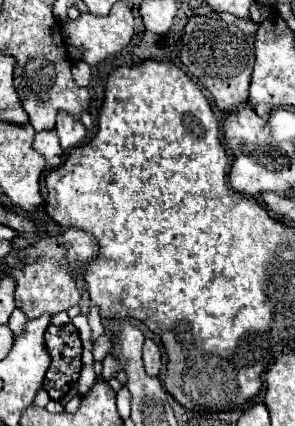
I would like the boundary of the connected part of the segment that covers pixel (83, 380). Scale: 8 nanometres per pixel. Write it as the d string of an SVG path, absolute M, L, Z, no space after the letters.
M84 366L84 368L82 368L82 374L80 374L80 378L78 378L78 396L80 396L80 398L86 396L88 390L94 386L94 382L96 382L94 368L92 368L92 366Z

